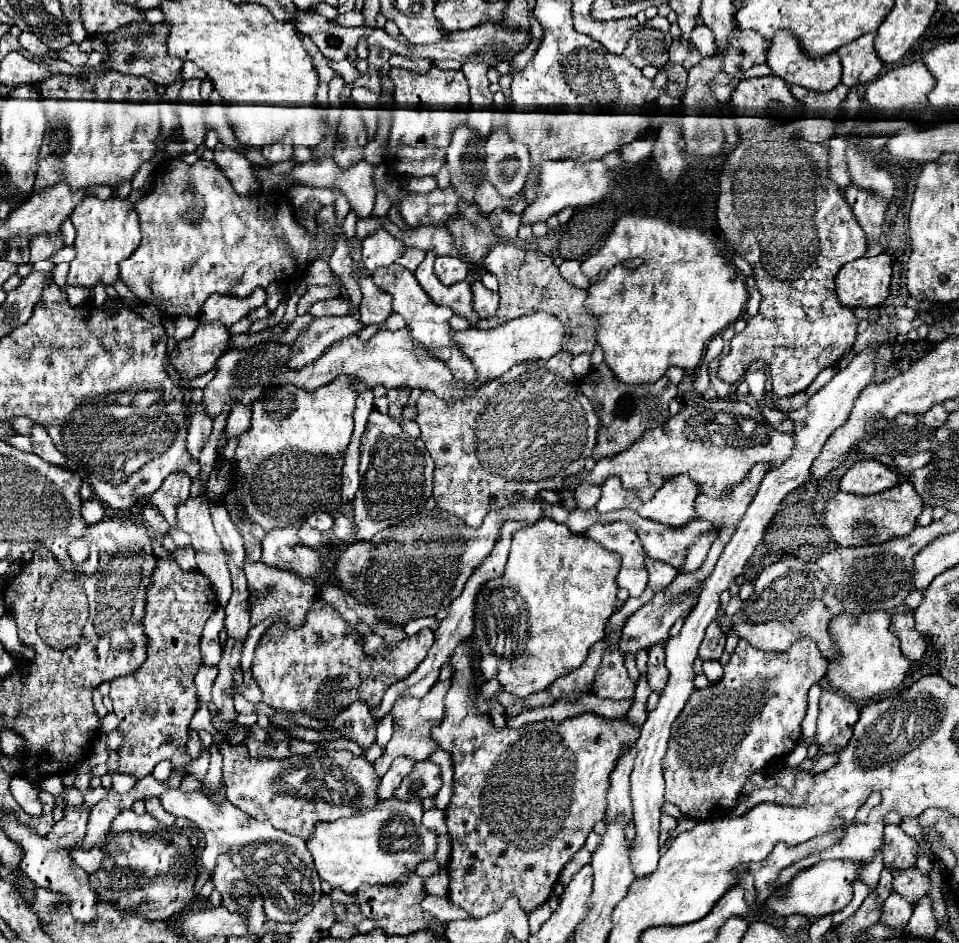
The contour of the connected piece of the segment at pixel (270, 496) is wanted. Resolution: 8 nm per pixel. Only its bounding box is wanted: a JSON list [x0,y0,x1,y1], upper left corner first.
[235,377,355,531]

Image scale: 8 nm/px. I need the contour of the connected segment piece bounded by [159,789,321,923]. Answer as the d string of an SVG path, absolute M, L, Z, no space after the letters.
M167 789L159 801L167 813L176 818L189 819L203 831L205 849L201 861L207 871L213 871L221 853L231 851L235 867L243 869L247 877L253 877L263 899L273 899L263 903L267 919L279 923L295 923L303 919L311 911L313 903L317 903L321 897L321 879L305 839L279 831L269 821L255 821L253 817L243 815L243 811L233 807L229 801L213 803L203 791Z

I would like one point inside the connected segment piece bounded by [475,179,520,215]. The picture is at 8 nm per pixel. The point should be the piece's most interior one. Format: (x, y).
(486, 198)

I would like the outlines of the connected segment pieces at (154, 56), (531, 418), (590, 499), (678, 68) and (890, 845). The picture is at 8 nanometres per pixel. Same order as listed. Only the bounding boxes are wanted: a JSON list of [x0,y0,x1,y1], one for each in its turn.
[[91,23,183,85],[417,351,599,527],[575,483,601,510],[661,65,687,97],[883,825,917,869]]

